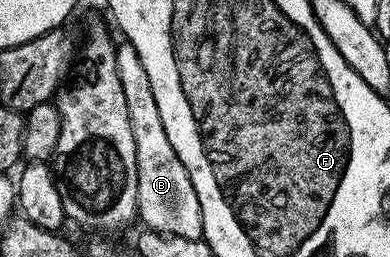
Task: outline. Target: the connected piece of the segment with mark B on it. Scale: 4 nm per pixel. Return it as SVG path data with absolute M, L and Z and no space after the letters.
M127 42L116 44L116 61L118 79L122 82L122 94L126 94L126 110L130 113L130 130L134 130L134 154L138 162L136 211L139 223L145 229L161 232L164 236L201 239L204 235L204 227L198 194L194 194L194 182L190 182L190 174L186 166L182 166L182 158L174 154L174 146L170 146L170 138L166 138L166 126L162 126L162 114L158 114L158 102L154 102L154 90L150 87L146 66L142 66L142 58L138 58L138 50L134 50L134 46Z

